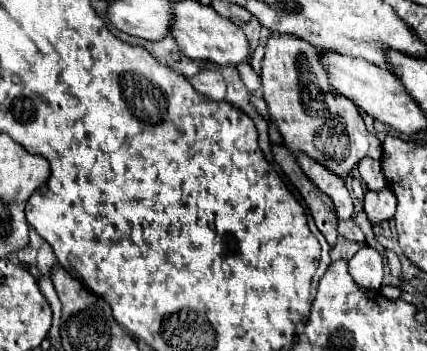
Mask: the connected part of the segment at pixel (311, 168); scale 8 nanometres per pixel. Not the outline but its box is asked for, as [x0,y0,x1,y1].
[297,154,353,220]

